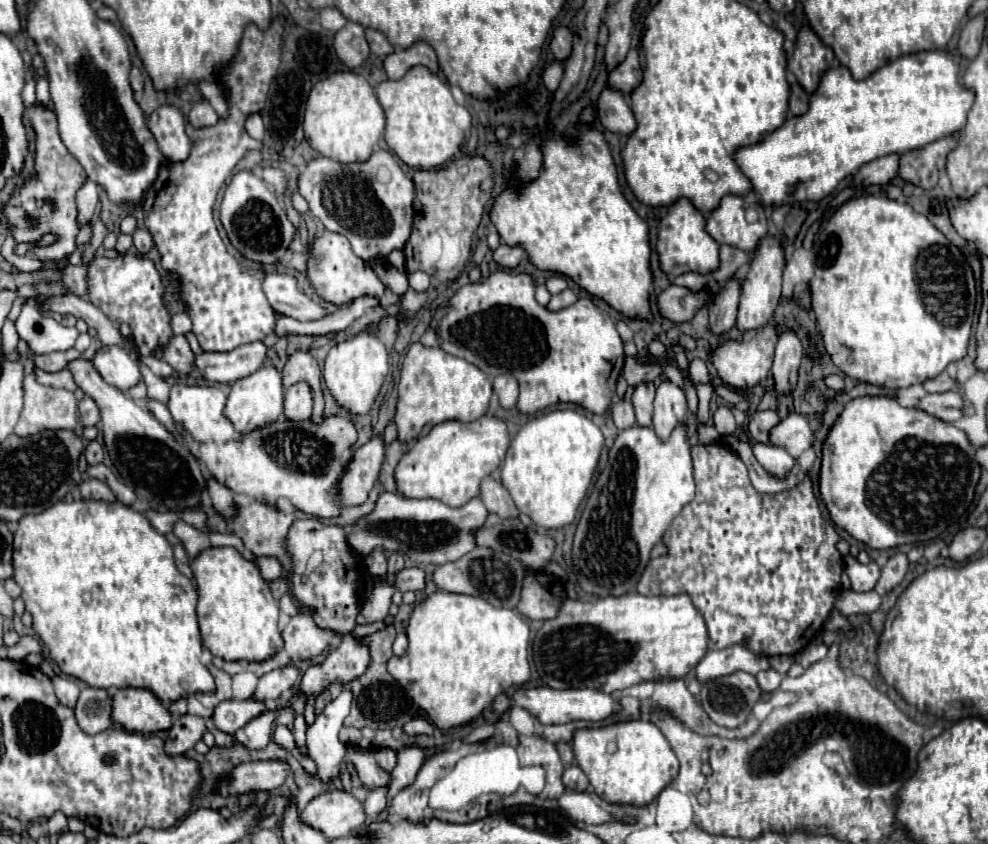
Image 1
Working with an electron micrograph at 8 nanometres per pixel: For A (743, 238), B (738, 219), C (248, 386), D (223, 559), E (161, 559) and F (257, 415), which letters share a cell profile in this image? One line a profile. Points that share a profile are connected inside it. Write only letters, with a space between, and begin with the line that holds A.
A B
C F
D
E

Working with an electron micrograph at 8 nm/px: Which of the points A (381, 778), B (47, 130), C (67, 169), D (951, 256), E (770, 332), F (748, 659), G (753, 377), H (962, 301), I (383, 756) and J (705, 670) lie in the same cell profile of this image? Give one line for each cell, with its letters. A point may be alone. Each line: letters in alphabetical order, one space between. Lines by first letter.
A
B C
D H
E G
F J
I

